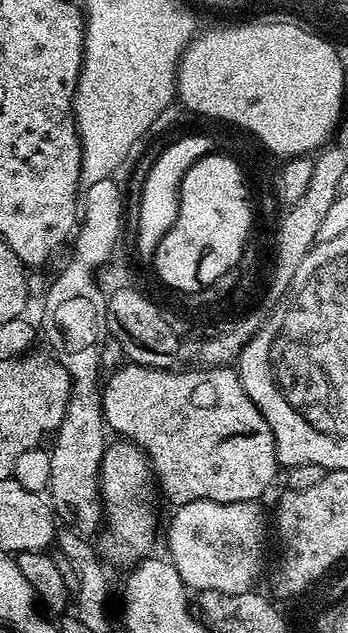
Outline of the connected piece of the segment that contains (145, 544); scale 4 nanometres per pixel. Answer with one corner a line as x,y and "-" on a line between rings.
129,440
114,441
107,445
100,464
104,511
104,529
100,534
100,539
102,538
100,550
111,567
114,565
130,568
141,562
143,558
151,557
155,553
154,529
158,526
158,518
154,515
154,502
150,499
155,487
152,485
152,471
146,451
141,450

